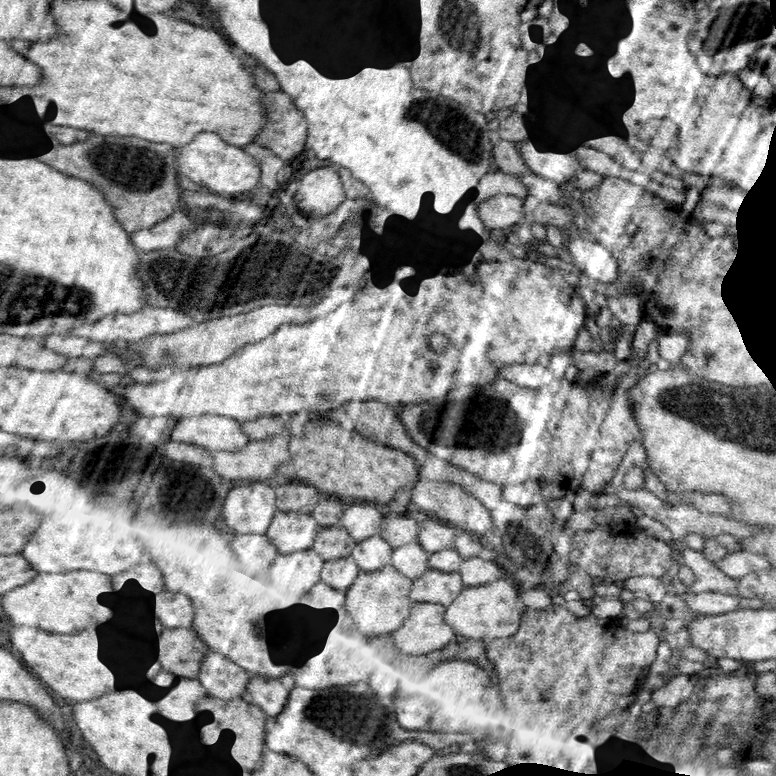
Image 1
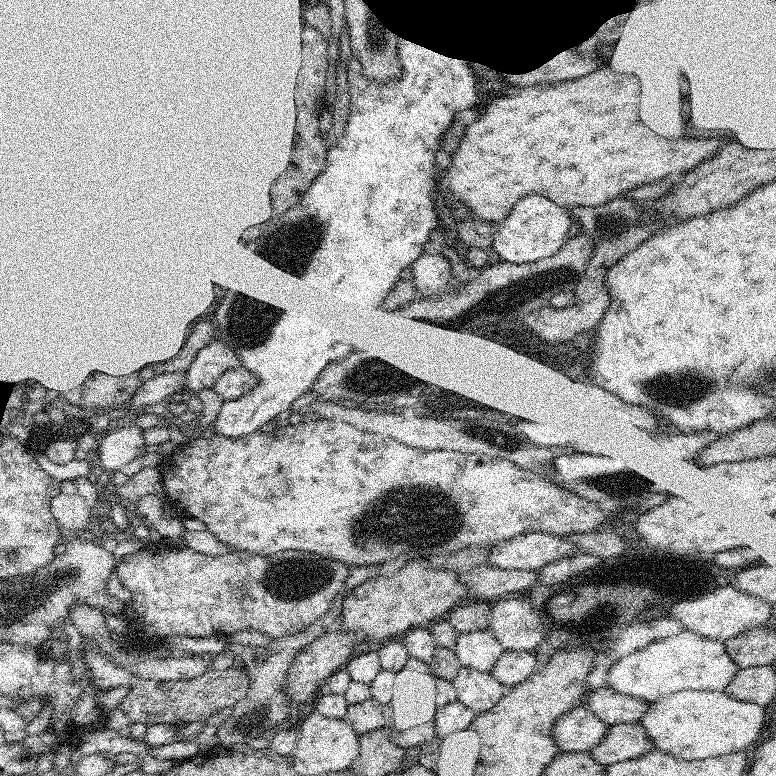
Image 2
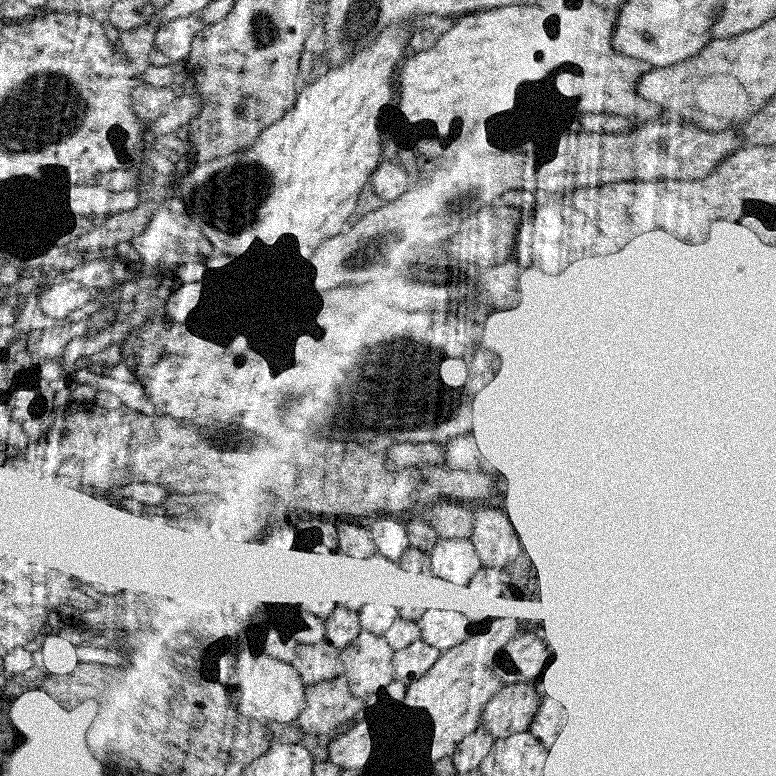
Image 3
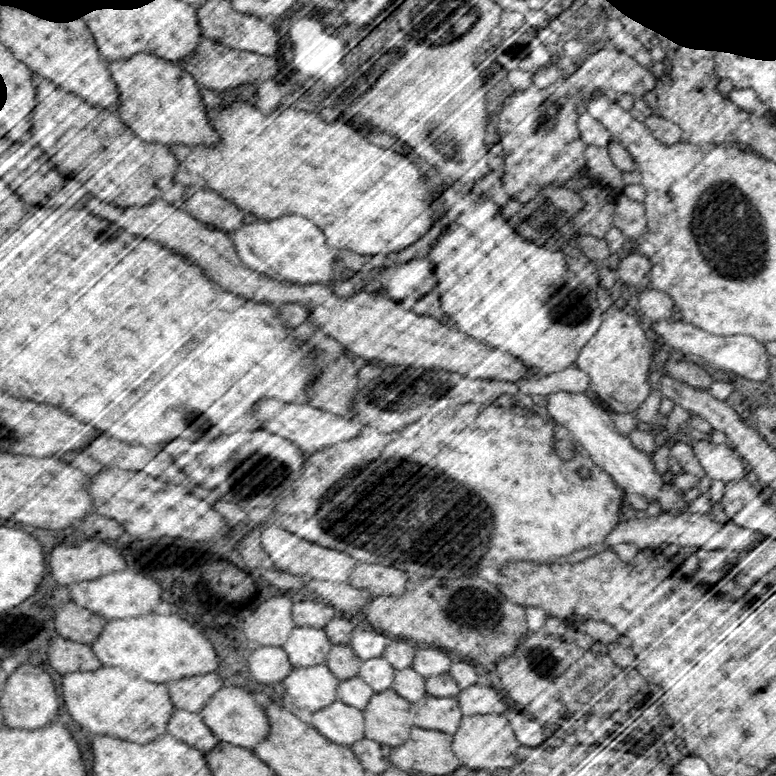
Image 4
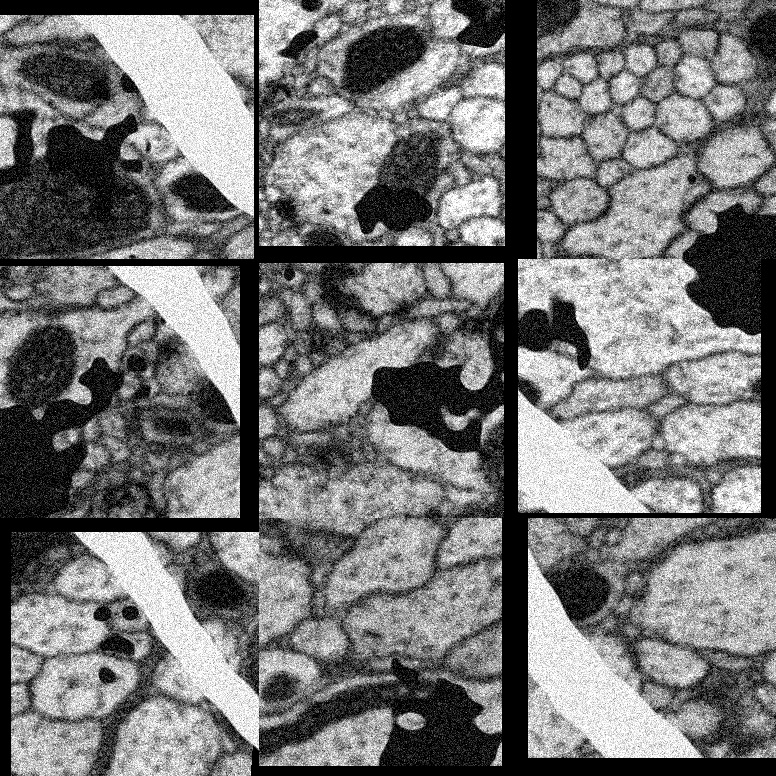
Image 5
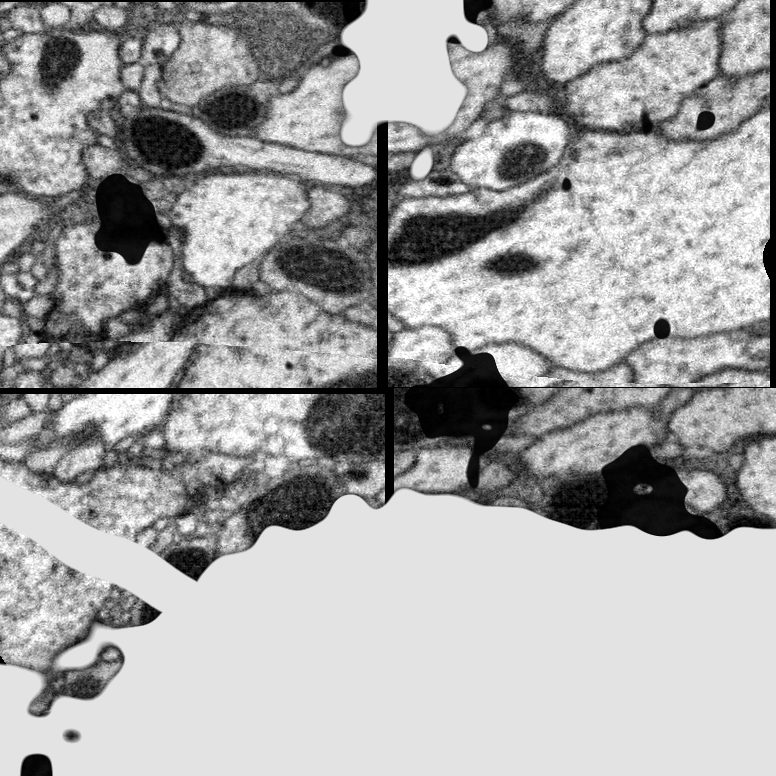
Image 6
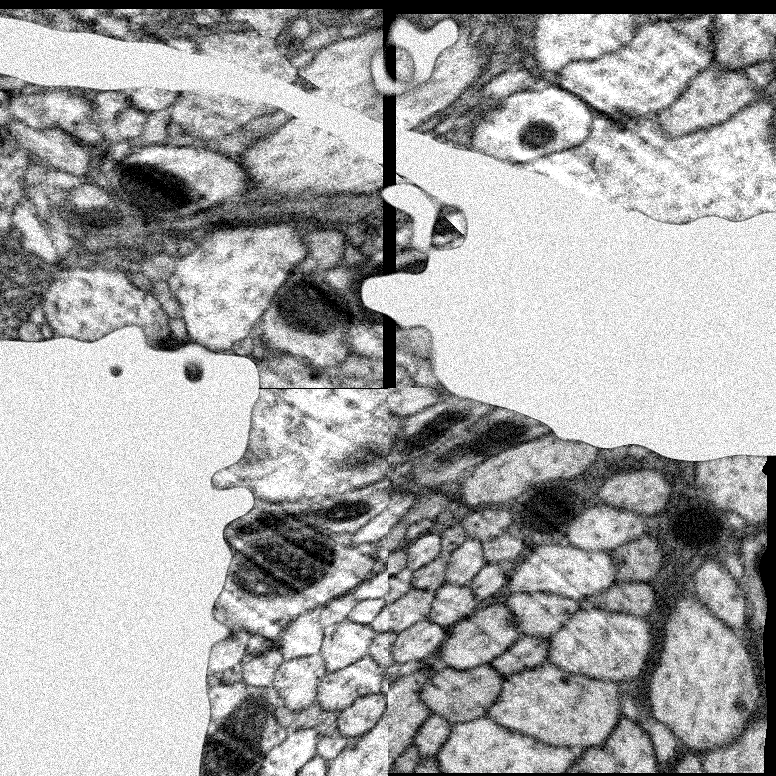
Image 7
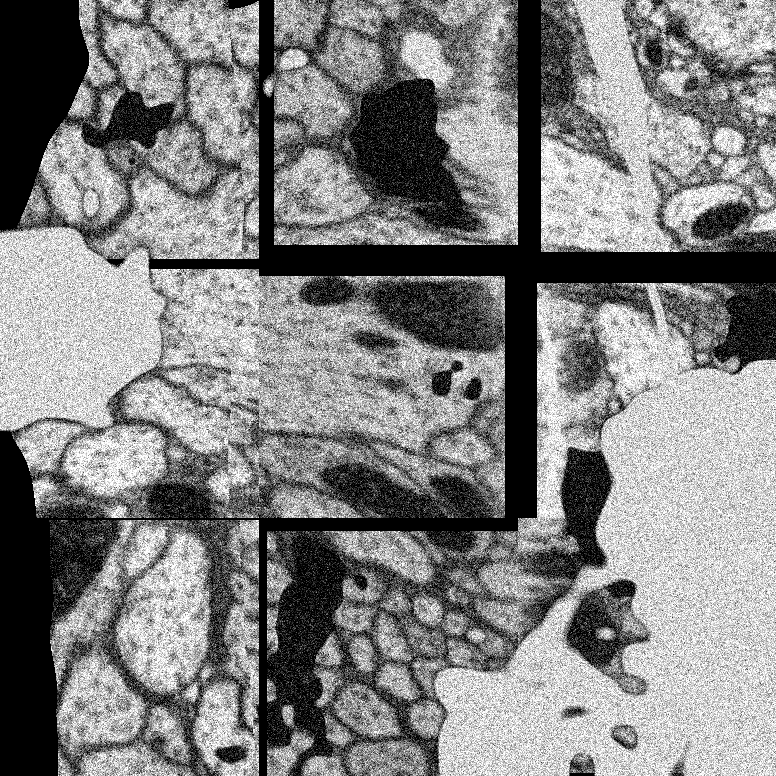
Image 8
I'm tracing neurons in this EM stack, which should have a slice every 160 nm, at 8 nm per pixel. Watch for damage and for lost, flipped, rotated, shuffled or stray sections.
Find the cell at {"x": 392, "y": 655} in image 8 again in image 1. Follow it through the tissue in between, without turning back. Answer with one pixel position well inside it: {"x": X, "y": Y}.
{"x": 289, "y": 531}

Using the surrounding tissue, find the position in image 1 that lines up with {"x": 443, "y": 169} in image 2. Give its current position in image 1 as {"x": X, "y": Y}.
{"x": 300, "y": 96}

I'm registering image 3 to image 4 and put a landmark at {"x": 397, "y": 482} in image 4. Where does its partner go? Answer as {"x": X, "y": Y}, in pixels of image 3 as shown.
{"x": 385, "y": 358}

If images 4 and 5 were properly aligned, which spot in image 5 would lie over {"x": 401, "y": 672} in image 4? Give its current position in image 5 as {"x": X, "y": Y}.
{"x": 600, "y": 81}

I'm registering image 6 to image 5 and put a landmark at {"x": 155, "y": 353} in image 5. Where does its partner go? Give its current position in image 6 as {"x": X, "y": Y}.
{"x": 158, "y": 72}

